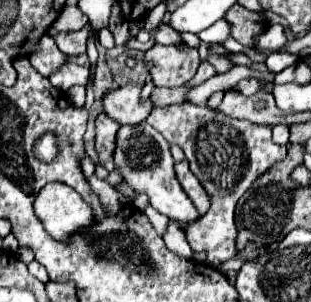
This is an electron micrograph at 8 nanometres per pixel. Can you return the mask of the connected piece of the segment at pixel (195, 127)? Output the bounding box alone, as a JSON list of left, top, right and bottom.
[146,103,286,267]

